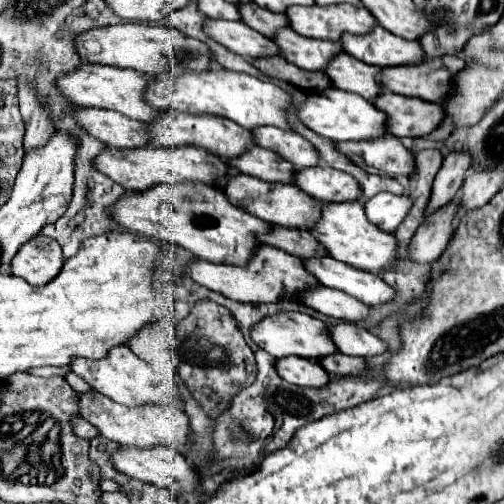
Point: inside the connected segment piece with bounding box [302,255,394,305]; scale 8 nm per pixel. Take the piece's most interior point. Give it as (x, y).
(367, 287)

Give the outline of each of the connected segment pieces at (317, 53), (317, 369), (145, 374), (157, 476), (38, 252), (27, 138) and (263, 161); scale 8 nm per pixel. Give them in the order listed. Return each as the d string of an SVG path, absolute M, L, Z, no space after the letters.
M290 27L278 29L274 43L278 45L280 55L288 61L294 63L300 69L306 71L324 71L328 59L332 55L336 55L338 51L342 51L340 43L334 41L316 41L316 39L308 39L308 37L300 37L298 33L294 33Z
M302 357L276 359L276 371L288 383L302 387L322 387L328 383L328 373L318 361L304 361Z
M116 345L116 349L108 351L108 357L88 361L82 357L74 357L70 361L70 367L76 375L80 375L92 389L98 393L110 397L116 403L124 405L144 405L144 403L160 403L160 405L170 405L174 409L182 409L182 401L178 397L176 385L170 381L164 381L158 373L152 371L148 363L138 359L126 345Z
M156 445L154 449L138 449L138 447L118 447L118 451L114 451L110 455L110 463L114 465L114 469L118 469L120 473L140 479L144 483L152 483L152 485L160 485L166 487L174 493L180 491L192 491L196 487L196 471L192 465L188 465L188 461L178 453L172 451L168 447L160 447Z
M38 233L32 241L26 241L14 255L10 273L22 277L30 285L44 285L52 281L64 265L62 249L50 237Z
M20 79L18 83L18 99L20 99L20 113L26 125L26 135L24 135L24 149L40 149L50 141L50 135L54 133L52 121L48 119L48 111L44 109L42 103L38 103L34 91L30 85Z
M252 145L244 157L238 157L236 161L228 161L228 167L236 169L238 173L254 175L270 183L292 183L294 175L294 165L282 159L278 153L264 149L260 145Z

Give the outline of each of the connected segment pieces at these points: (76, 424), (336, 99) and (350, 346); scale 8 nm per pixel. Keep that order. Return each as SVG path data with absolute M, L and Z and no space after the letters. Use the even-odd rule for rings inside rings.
M73 417L71 420L72 431L82 439L92 439L98 435L98 429L94 425L90 425L86 419L82 417Z
M336 87L324 89L320 93L308 93L306 101L298 107L296 117L314 133L332 141L360 141L384 135L384 113L380 113L370 101L356 93L348 93Z
M338 323L328 327L334 345L338 345L340 353L356 355L356 357L374 357L386 351L384 341L380 341L368 329L356 323Z

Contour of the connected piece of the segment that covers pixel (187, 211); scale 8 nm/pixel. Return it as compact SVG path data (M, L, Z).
M202 181L178 185L160 183L146 191L128 191L120 201L116 201L116 205L112 205L112 209L108 209L108 217L114 217L114 221L128 231L178 245L198 259L230 265L246 265L258 247L256 233L272 229L270 223L250 215L242 207L232 205L224 191L204 185Z

